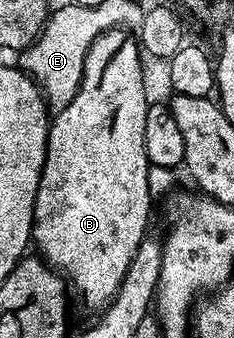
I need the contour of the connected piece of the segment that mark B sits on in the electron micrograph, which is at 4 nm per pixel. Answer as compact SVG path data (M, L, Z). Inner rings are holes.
M116 27L108 29L98 35L86 51L85 65L82 67L82 75L77 93L73 101L63 112L56 114L52 118L49 126L49 142L45 148L45 169L41 172L39 187L37 188L37 202L33 205L33 231L31 234L32 244L37 245L36 252L56 272L60 273L62 278L71 286L81 297L84 305L89 309L102 310L112 301L114 294L120 286L121 280L127 274L128 265L140 245L140 241L147 234L149 225L149 208L155 205L155 199L149 193L149 160L147 151L143 147L143 123L147 119L147 111L150 102L145 101L145 73L141 70L141 61L143 54L139 48L139 42L136 36L131 35L130 30L125 27Z

